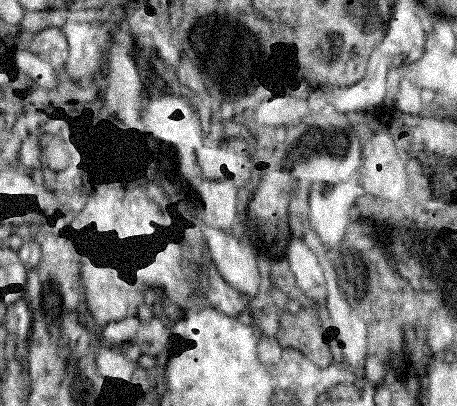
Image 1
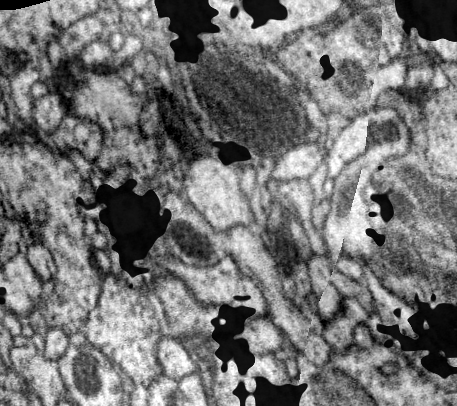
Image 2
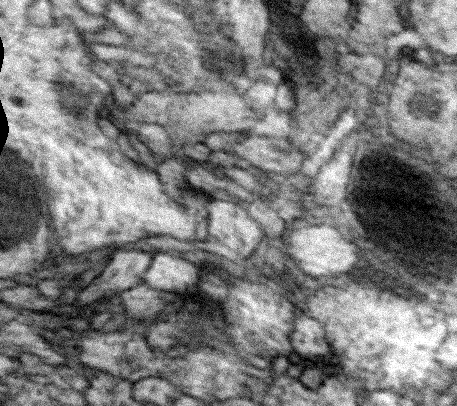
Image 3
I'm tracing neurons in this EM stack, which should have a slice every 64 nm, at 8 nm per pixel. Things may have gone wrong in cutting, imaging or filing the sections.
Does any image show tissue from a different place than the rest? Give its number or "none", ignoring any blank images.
none

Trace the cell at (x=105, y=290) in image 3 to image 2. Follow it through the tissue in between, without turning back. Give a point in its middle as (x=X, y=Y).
(x=192, y=398)

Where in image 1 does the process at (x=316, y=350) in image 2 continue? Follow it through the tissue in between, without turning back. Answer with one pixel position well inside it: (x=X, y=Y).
(x=270, y=350)

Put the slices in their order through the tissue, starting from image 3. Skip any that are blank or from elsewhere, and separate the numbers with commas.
3, 2, 1

